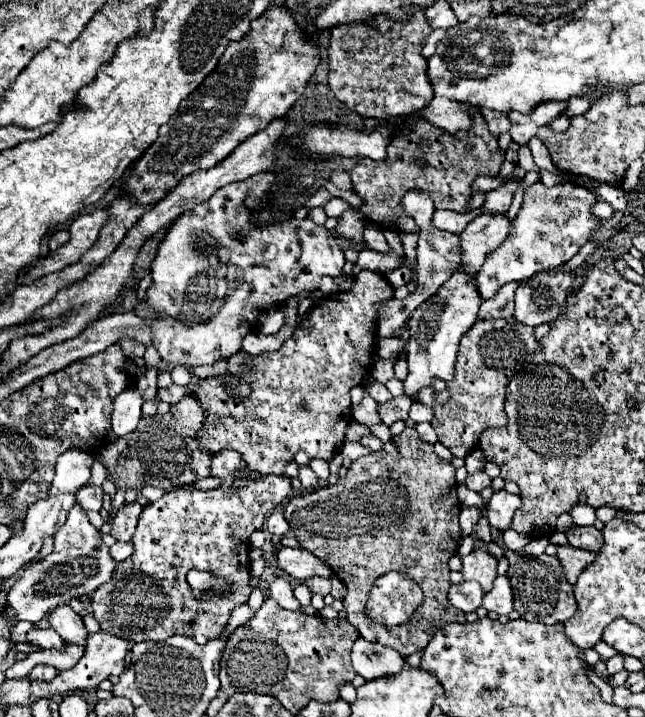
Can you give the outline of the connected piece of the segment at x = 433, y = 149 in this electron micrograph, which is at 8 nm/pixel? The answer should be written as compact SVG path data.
M476 116L472 130L462 130L456 136L448 136L442 130L422 122L412 132L398 132L388 144L388 158L374 162L362 158L350 172L354 190L364 200L360 212L366 220L380 228L394 232L416 232L418 224L412 216L402 212L402 196L410 188L418 188L430 194L434 208L446 208L454 212L468 212L470 186L476 176L496 176L504 162L504 154L498 150L498 138L490 134L486 120Z

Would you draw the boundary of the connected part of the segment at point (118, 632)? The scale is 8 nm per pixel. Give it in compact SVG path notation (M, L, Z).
M222 450L212 456L212 476L222 480L222 486L216 490L172 490L164 494L160 500L146 506L140 514L132 544L134 552L130 558L118 562L112 580L102 584L92 594L92 614L98 620L100 628L112 632L112 636L124 638L128 642L162 642L174 634L182 634L192 638L196 644L206 644L210 638L216 638L226 626L226 620L216 620L214 606L194 604L194 594L186 582L188 570L206 570L216 574L216 578L224 578L230 584L232 594L248 596L250 588L250 572L248 572L248 552L250 552L250 534L260 530L272 510L288 496L292 496L290 478L286 476L262 476L260 480L246 480L234 476L238 466L246 466L238 452Z

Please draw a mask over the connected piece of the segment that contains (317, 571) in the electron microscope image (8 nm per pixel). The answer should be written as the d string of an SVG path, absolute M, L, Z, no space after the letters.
M280 548L276 552L276 564L294 580L306 580L308 576L332 576L332 570L322 560L302 548Z

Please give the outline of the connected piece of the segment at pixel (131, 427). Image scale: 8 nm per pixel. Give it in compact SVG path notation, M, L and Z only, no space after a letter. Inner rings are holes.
M128 388L118 398L114 398L114 410L112 410L112 432L116 438L122 438L136 430L142 410L142 396L136 388Z

